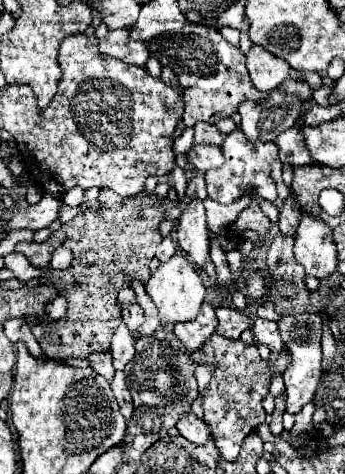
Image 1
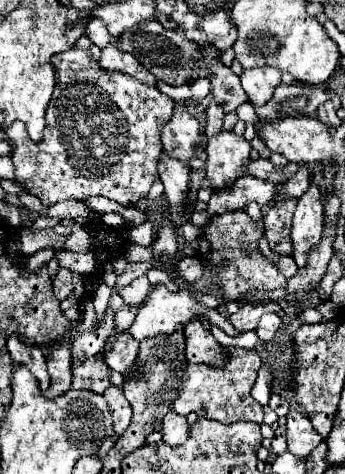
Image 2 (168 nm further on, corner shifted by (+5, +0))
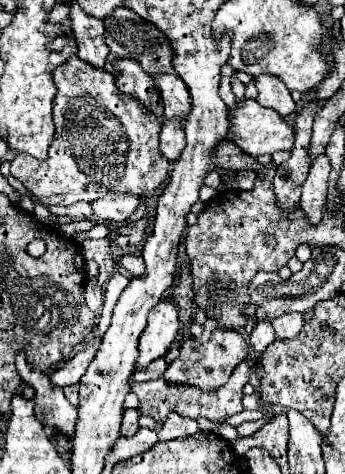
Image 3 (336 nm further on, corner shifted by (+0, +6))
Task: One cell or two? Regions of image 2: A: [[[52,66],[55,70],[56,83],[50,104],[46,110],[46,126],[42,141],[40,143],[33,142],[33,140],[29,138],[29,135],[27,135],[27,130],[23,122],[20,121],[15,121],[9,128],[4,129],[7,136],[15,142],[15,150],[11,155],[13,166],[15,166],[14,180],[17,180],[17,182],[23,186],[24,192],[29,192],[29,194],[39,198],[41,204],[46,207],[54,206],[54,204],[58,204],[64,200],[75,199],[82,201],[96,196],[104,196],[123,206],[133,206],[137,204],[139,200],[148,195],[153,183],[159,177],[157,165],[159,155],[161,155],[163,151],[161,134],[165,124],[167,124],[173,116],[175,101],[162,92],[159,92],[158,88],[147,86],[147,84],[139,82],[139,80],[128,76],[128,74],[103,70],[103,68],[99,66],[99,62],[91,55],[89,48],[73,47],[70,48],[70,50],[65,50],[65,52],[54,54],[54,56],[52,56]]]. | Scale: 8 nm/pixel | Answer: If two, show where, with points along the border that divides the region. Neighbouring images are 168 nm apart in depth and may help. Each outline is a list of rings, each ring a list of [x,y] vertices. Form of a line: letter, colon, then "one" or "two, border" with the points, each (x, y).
A: one

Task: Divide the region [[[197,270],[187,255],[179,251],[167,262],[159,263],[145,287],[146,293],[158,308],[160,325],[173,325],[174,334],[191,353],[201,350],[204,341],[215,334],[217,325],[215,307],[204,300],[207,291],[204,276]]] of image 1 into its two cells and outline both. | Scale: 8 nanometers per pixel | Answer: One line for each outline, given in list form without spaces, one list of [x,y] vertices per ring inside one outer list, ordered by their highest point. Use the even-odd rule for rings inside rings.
[[[179,251],[167,262],[160,262],[156,271],[151,273],[145,290],[158,308],[160,325],[191,321],[198,316],[198,311],[205,302],[207,288],[204,286],[204,276],[197,270],[187,255]]]
[[[205,301],[196,318],[174,324],[173,331],[182,340],[183,346],[186,346],[188,352],[194,353],[196,350],[201,350],[204,341],[215,334],[216,325],[215,307]]]

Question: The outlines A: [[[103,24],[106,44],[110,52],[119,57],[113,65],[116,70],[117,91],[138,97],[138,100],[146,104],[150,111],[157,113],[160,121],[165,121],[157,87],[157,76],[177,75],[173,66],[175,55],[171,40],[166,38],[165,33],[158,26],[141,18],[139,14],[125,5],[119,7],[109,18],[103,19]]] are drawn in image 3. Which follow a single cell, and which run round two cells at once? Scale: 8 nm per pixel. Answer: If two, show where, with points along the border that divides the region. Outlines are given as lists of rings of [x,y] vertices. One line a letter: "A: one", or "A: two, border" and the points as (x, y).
A: two, border (119, 57), (135, 59), (146, 71), (156, 77)

